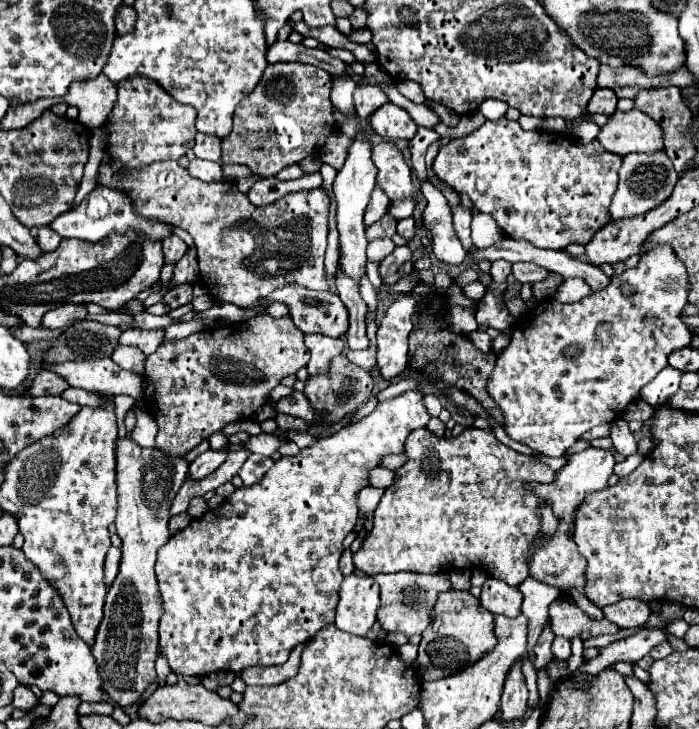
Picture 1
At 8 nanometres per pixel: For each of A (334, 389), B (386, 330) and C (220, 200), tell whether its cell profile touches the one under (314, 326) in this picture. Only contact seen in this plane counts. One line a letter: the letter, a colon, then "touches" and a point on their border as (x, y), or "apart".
A: apart
B: apart
C: touches (296, 285)

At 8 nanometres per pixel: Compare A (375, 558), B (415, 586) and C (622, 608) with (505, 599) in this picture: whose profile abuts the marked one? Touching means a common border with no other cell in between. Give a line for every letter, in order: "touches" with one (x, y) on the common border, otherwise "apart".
A: touches (502, 580)
B: apart
C: apart

